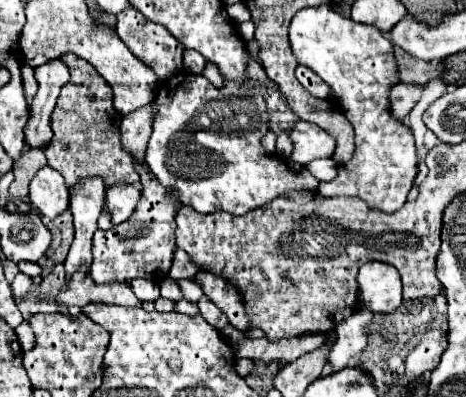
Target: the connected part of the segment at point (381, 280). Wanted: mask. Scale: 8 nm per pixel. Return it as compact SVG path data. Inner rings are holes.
M367 262L359 268L359 308L391 312L401 304L403 286L399 270L387 262Z

